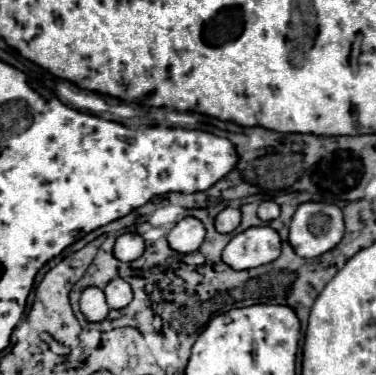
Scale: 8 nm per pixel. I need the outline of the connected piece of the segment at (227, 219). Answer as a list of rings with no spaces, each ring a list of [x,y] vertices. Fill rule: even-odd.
[[[225,208],[223,212],[219,212],[219,216],[215,220],[215,228],[221,234],[229,234],[239,226],[239,222],[241,222],[241,212],[237,208]]]

